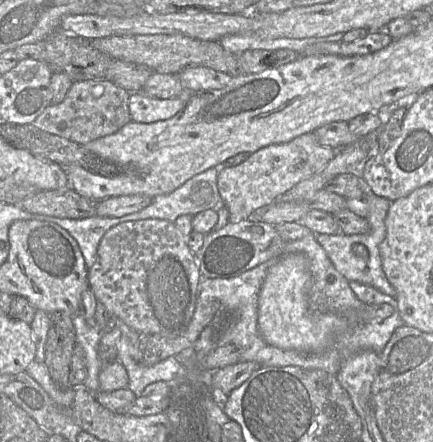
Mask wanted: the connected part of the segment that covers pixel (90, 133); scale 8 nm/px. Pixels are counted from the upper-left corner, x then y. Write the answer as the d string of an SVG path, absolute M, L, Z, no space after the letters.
M109 79L73 82L60 104L48 105L32 122L38 129L60 136L80 145L111 135L131 121L129 95Z

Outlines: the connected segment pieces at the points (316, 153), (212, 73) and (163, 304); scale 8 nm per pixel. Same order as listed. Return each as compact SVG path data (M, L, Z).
M309 132L286 143L263 147L240 164L222 168L218 172L217 187L222 204L229 211L230 221L251 218L255 210L278 200L297 183L323 170L338 149L321 145L314 132Z
M203 66L186 68L177 75L183 88L192 91L221 89L233 79L227 73Z
M156 218L123 222L112 227L104 234L100 241L94 265L88 268L89 287L93 291L96 299L105 306L111 316L114 316L119 322L126 324L141 335L160 334L170 338L179 337L186 332L196 308L201 279L202 275L196 256L189 248L187 238L177 230L173 222Z

